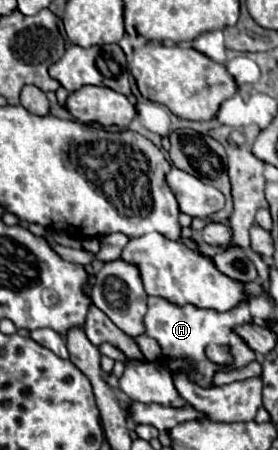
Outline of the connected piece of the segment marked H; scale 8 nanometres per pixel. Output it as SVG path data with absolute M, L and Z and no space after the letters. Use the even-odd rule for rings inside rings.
M150 297L148 299L148 311L144 315L144 329L146 335L156 339L162 355L166 359L188 359L190 365L182 365L180 371L196 385L200 387L214 387L214 373L220 371L232 371L232 369L242 369L248 363L252 363L256 359L254 351L246 345L246 341L234 331L238 325L246 325L252 323L252 315L248 309L248 301L240 301L236 307L232 307L230 311L216 311L216 309L202 309L196 305L176 305L170 303L168 299L162 297ZM208 345L224 345L228 347L230 353L230 363L226 365L218 365L214 361L210 361L206 357L206 347Z

